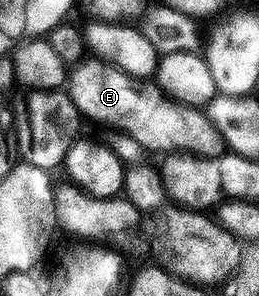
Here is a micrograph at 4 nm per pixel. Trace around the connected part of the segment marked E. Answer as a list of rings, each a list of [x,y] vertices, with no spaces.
[[[98,59],[84,60],[70,70],[65,89],[71,92],[71,101],[83,117],[108,125],[136,141],[143,149],[152,149],[160,155],[186,154],[200,158],[222,157],[225,142],[215,126],[202,112],[187,108],[172,100],[157,84],[139,80]]]

